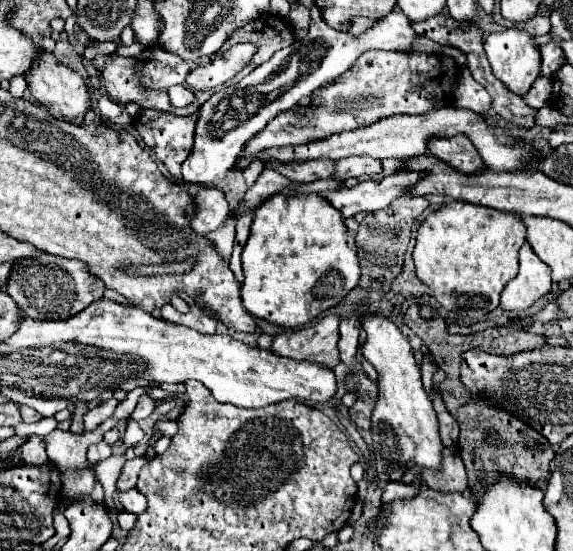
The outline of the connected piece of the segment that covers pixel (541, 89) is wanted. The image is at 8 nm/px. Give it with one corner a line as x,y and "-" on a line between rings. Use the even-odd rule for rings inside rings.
539,76
539,78
533,82
531,90
529,90
523,98
525,98
525,102
527,102
531,108
537,108
537,110
539,110
539,108
543,108
543,106
549,104
549,100
551,100
551,90
553,90
551,78

